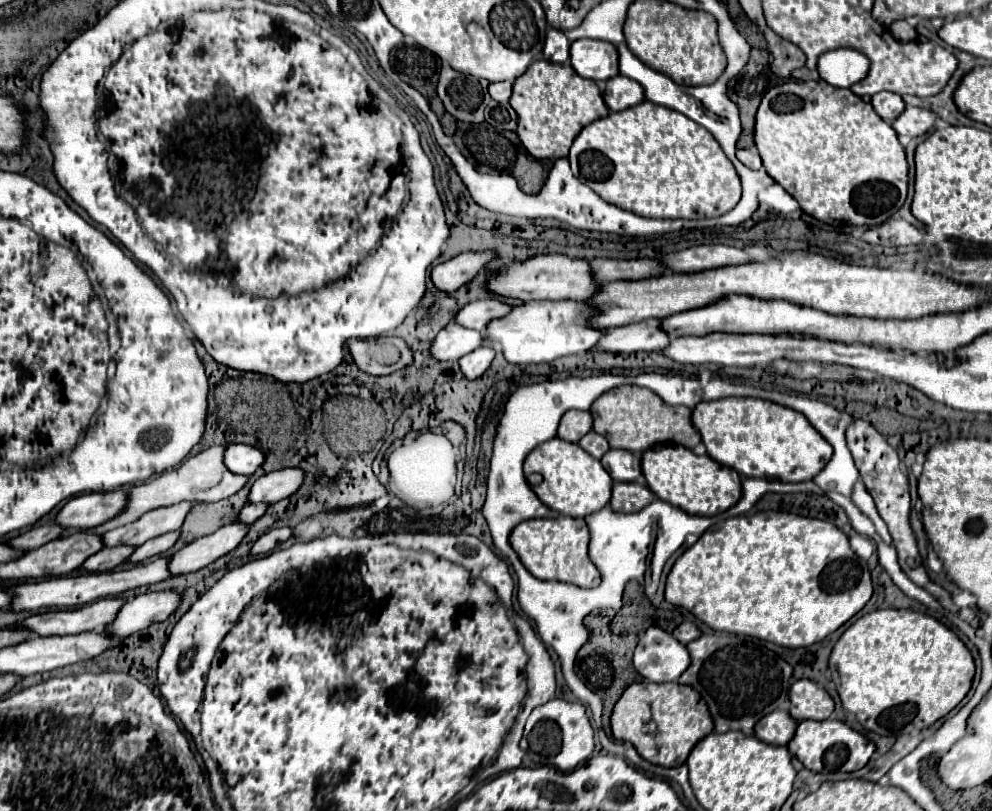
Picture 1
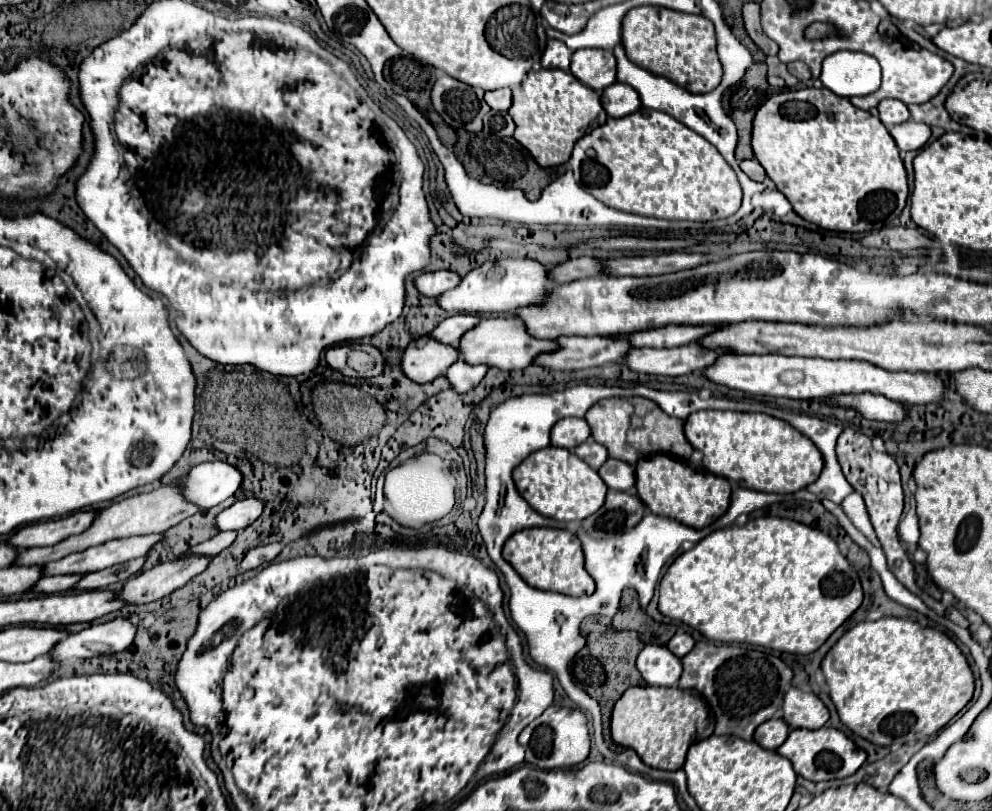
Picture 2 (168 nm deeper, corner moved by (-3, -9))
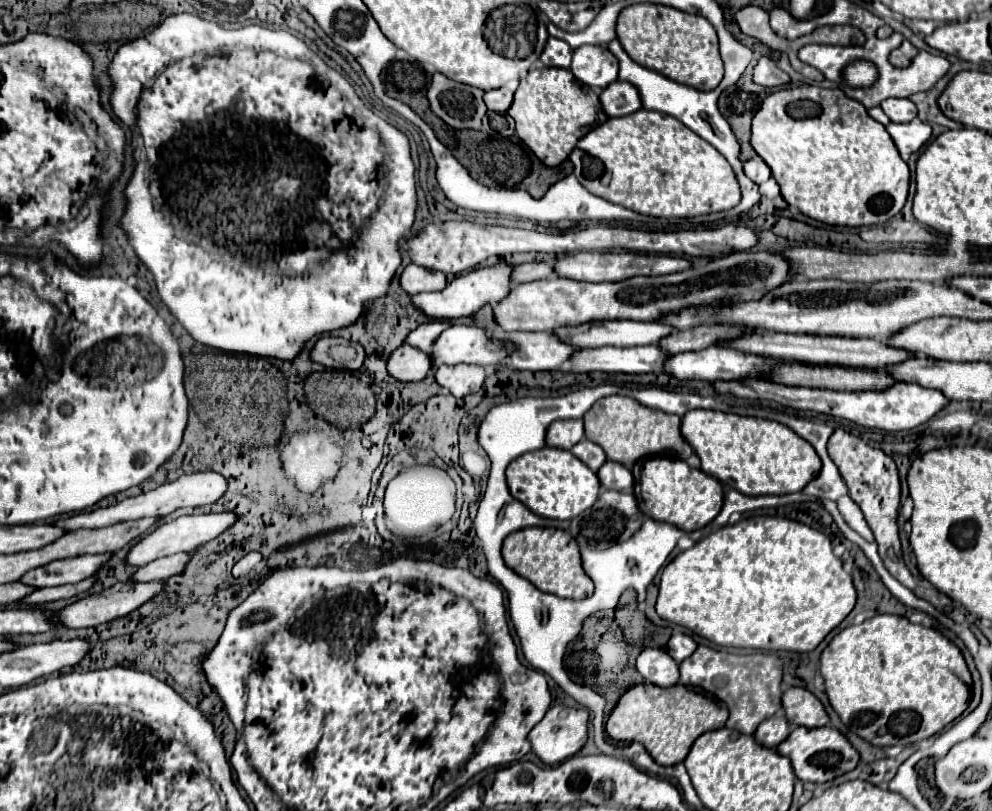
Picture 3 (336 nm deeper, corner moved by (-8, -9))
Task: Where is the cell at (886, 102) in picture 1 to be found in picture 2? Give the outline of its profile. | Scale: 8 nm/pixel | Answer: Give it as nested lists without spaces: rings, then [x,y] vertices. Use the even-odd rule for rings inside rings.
[[[881,100],[877,108],[879,108],[879,120],[885,126],[893,126],[893,124],[901,124],[909,120],[909,110],[899,100]]]

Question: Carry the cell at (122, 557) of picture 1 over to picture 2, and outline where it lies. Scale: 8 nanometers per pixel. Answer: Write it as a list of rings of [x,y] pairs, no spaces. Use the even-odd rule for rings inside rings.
[[[47,576],[47,578],[41,578],[33,584],[33,590],[29,592],[35,592],[35,594],[59,594],[59,592],[67,592],[73,588],[73,584],[79,580],[81,576]]]

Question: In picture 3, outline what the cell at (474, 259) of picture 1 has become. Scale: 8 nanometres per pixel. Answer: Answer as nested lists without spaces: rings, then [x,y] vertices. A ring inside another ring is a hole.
[[[410,264],[404,268],[400,284],[406,292],[410,294],[420,294],[420,292],[440,292],[446,288],[448,278],[442,272],[434,272],[428,268],[422,268],[418,264]]]

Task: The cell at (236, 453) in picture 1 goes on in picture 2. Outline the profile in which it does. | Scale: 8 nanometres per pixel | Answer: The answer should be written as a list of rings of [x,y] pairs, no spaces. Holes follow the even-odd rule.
[[[203,462],[177,478],[177,484],[187,502],[207,510],[231,498],[239,490],[241,478],[239,470],[225,462]]]

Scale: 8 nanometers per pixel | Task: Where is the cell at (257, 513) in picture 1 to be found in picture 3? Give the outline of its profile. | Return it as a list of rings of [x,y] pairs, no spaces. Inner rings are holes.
[[[180,552],[180,554],[174,554],[174,556],[164,556],[164,558],[158,558],[142,568],[138,568],[138,572],[132,576],[132,580],[140,580],[140,582],[148,582],[148,580],[154,580],[154,578],[160,578],[160,580],[166,580],[170,576],[176,576],[176,574],[182,574],[186,564],[192,560],[194,552]]]

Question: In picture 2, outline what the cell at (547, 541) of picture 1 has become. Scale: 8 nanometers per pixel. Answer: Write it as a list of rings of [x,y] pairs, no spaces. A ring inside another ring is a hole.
[[[527,528],[515,532],[503,546],[503,558],[517,574],[537,590],[551,590],[569,596],[585,596],[595,592],[595,582],[585,570],[579,538],[569,530],[557,528]]]

